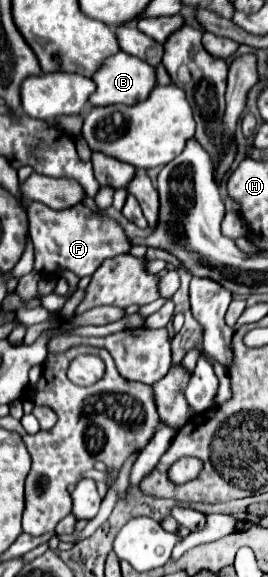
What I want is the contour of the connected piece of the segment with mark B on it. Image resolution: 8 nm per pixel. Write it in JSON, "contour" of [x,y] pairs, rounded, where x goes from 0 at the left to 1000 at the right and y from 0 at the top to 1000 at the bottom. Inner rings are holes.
{"contour":[[[440,90],[433,97],[410,97],[388,104],[373,121],[358,121],[358,132],[343,132],[358,156],[328,170],[336,184],[418,184],[418,180],[515,180],[552,170],[567,153],[582,149],[582,125],[560,111],[537,111],[537,104],[515,104],[500,97],[478,97],[470,90]]]}

